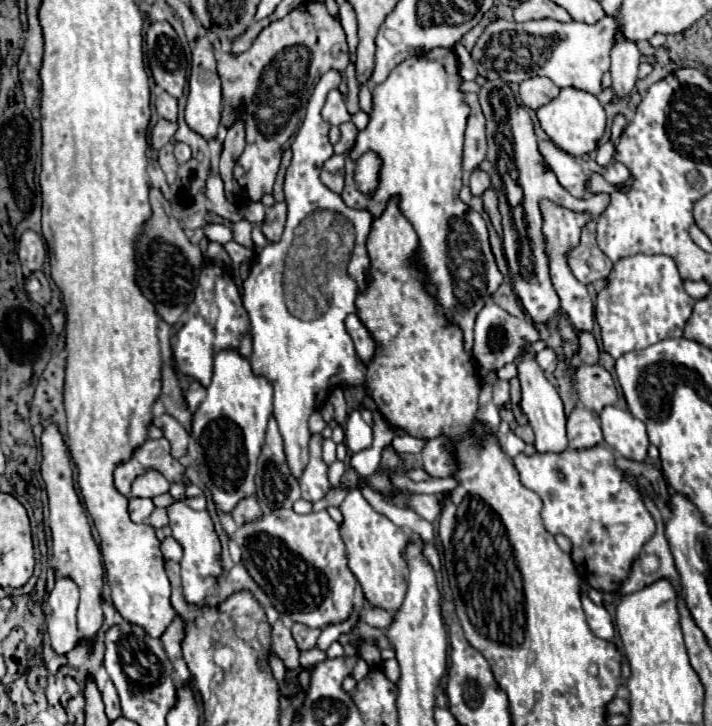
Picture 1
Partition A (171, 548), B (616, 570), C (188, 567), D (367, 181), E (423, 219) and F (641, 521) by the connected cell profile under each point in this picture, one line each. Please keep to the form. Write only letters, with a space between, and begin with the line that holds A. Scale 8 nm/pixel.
A
B F
C
D
E

